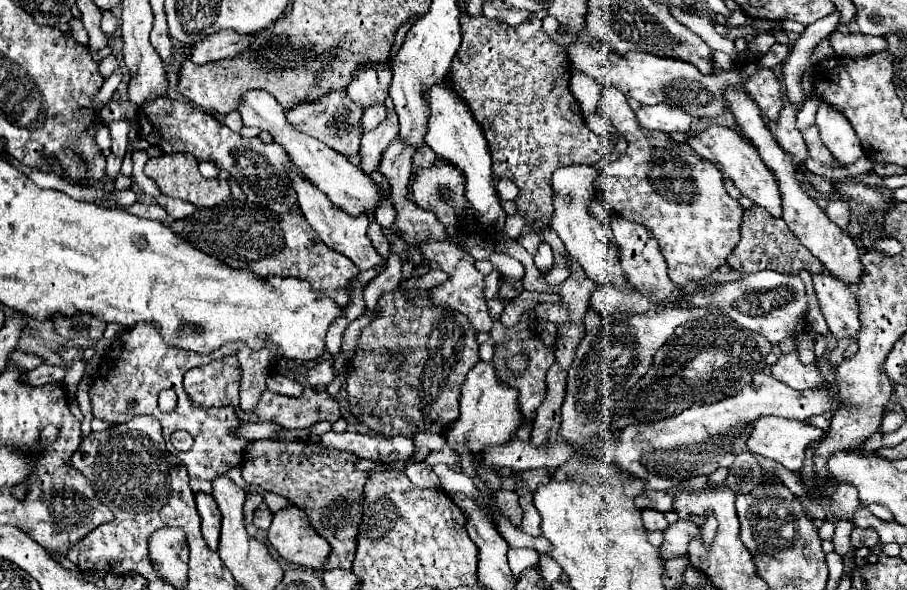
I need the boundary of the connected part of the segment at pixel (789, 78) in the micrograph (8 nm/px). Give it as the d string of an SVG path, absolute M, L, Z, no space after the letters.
M835 9L833 15L807 25L805 31L799 35L799 39L795 41L791 55L783 61L781 73L783 73L789 105L793 105L797 109L803 107L803 103L807 99L803 93L803 77L805 77L805 71L813 67L811 55L813 55L817 43L835 31L837 23L839 23L839 11Z

